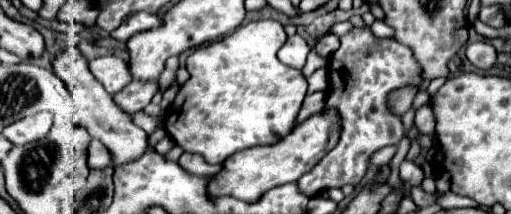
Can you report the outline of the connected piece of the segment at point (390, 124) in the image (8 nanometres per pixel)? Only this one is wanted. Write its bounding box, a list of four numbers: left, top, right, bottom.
[297,27,423,197]

